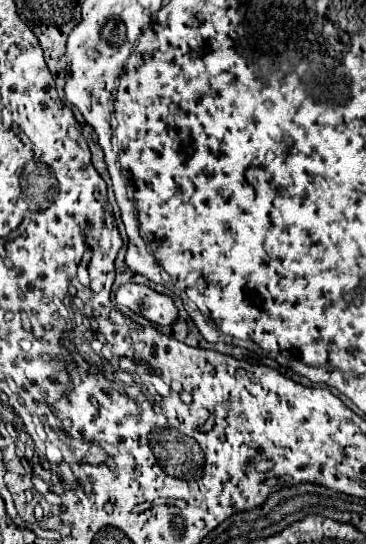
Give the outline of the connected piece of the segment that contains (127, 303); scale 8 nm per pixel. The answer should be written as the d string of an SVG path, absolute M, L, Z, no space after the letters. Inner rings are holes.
M135 283L123 285L117 291L115 301L117 305L131 309L133 313L145 317L147 321L159 327L171 327L179 317L179 311L173 299L153 291L147 285L135 285Z

